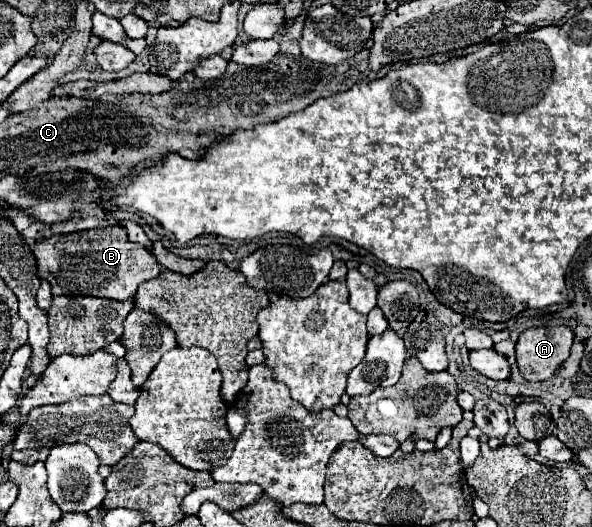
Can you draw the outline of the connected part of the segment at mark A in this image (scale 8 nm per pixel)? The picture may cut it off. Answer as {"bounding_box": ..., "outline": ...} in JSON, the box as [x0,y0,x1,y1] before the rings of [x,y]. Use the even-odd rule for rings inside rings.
{"bounding_box":[516,326,574,380],"outline":[[[568,326],[530,328],[520,334],[516,362],[526,380],[548,380],[570,354],[574,332]]]}

